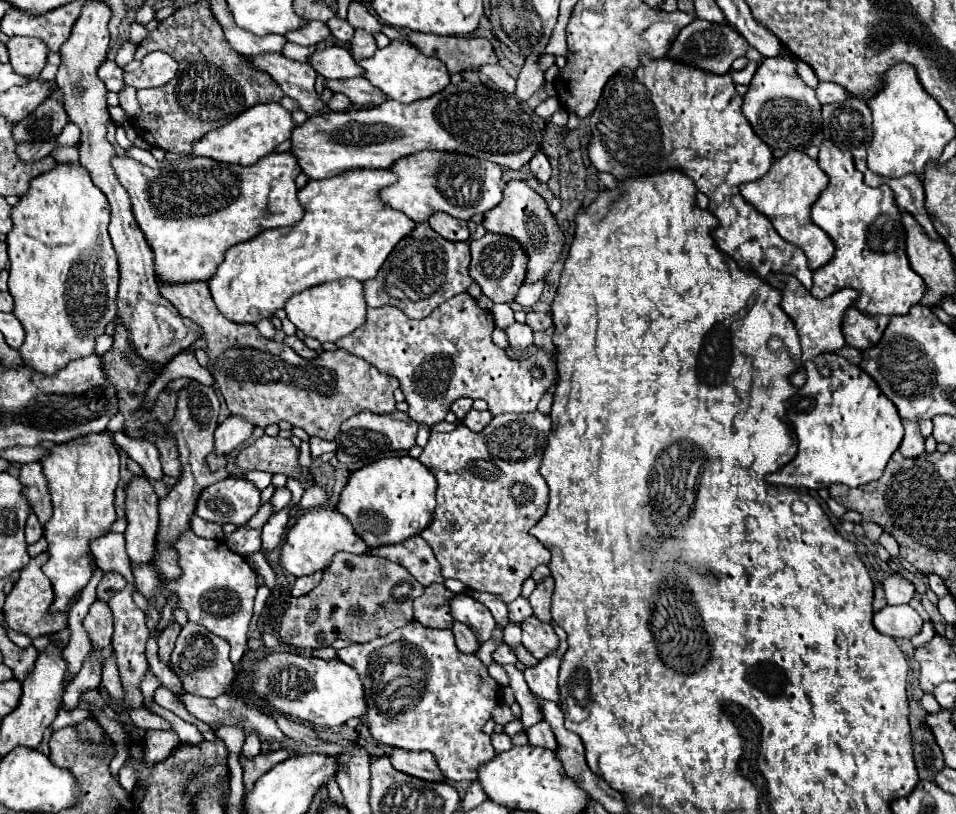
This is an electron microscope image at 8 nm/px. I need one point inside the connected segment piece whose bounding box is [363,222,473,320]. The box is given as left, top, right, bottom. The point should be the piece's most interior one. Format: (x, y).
(423, 271)

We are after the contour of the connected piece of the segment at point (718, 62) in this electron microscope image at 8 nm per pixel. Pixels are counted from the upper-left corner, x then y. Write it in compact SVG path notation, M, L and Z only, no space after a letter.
M695 18L689 26L685 26L677 34L675 42L671 44L669 56L677 58L677 60L681 60L681 62L685 62L689 66L701 68L701 70L709 70L709 72L715 72L715 74L727 74L733 60L745 56L747 50L749 50L747 40L743 40L743 36L739 36L739 32L733 26L715 24L715 22Z

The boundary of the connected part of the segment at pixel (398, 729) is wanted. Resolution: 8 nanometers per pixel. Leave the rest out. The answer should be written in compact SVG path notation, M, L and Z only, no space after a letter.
M413 620L385 638L341 648L339 658L353 666L361 676L369 706L365 718L377 742L391 748L431 752L447 780L475 780L479 766L495 758L491 738L483 734L481 728L491 718L491 710L499 704L501 686L489 676L479 658L461 654L457 650L451 630L431 630Z

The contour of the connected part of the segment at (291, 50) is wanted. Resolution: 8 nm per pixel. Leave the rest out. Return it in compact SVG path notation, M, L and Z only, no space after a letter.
M287 42L287 48L283 50L283 56L299 60L299 62L305 62L313 52L315 52L315 46L299 46L299 44Z

